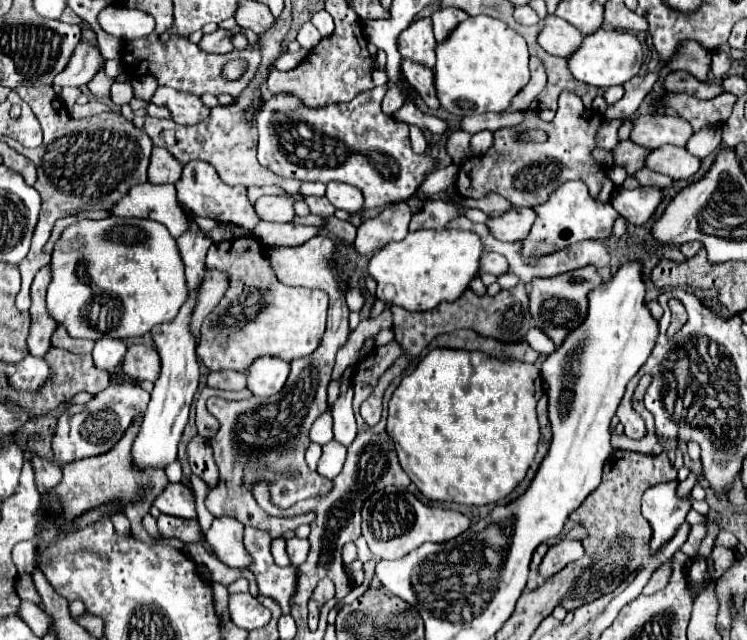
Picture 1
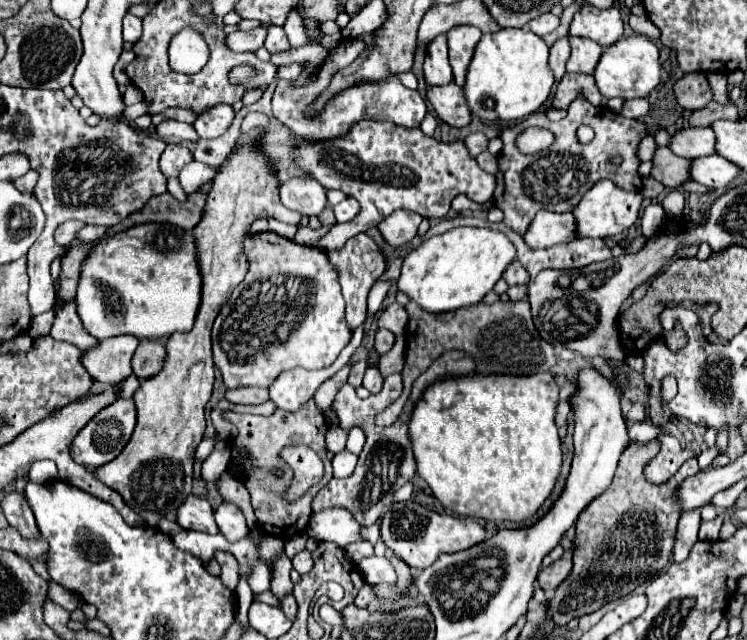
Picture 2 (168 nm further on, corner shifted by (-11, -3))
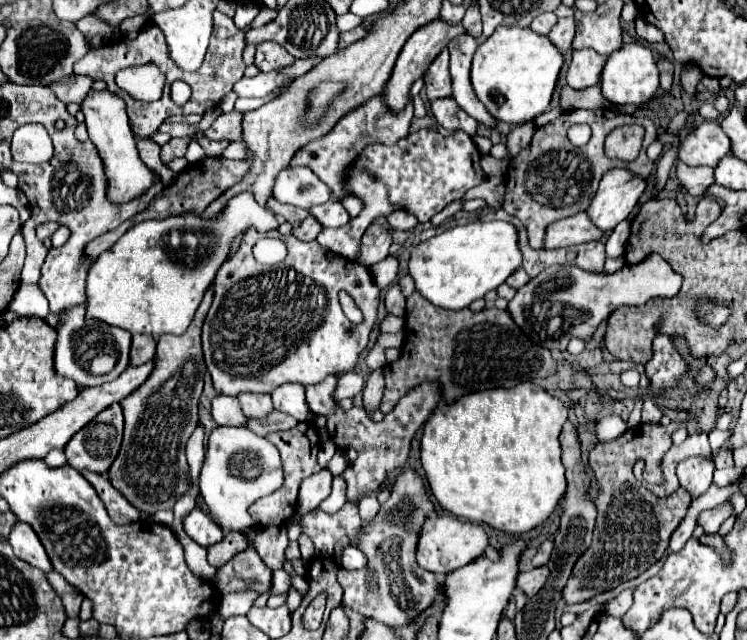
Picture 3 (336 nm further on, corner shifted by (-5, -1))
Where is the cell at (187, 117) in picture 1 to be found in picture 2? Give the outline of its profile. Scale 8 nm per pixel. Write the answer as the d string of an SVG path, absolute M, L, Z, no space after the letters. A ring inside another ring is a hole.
M215 105L215 109L207 109L207 113L199 113L193 127L201 139L215 139L223 135L235 117L233 107Z

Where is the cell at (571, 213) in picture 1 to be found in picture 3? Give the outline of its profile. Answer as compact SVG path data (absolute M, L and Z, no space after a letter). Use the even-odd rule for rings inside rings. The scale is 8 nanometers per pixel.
M623 167L609 169L603 175L597 195L593 197L587 209L591 221L601 231L613 231L623 219L629 217L639 197L643 195L645 187L647 187L645 177Z

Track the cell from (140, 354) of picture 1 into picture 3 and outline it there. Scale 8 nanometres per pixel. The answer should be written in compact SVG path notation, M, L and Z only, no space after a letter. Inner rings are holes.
M133 335L131 365L143 365L155 357L155 339L149 335Z

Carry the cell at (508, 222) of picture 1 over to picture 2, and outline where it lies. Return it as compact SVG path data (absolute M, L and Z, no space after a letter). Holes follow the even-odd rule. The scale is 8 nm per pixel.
M545 209L535 215L527 233L523 235L523 241L535 249L551 247L555 243L565 243L573 239L575 239L573 215L571 213L551 213Z

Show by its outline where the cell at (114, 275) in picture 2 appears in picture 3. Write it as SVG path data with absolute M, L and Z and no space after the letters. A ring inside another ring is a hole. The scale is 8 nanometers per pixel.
M249 191L233 195L233 199L229 199L225 211L221 211L217 219L205 219L203 215L189 213L189 215L173 215L163 221L143 221L139 225L133 225L133 229L129 229L89 269L87 303L85 303L87 317L127 329L129 333L147 333L153 337L159 337L163 333L173 335L185 333L185 329L193 321L193 315L205 291L213 285L219 267L227 259L233 239L251 227L257 229L259 233L267 233L271 229L277 229L279 221L267 207L261 207Z

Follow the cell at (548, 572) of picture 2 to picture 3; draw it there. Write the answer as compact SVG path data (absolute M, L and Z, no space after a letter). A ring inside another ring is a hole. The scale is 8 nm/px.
M535 567L531 571L525 571L525 573L519 573L517 577L517 587L523 589L523 593L527 597L533 597L541 587L543 583L547 581L549 577L549 569L547 567Z

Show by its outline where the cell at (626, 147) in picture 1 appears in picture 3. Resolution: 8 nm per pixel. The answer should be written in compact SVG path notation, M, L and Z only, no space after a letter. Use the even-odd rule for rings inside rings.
M679 163L677 177L693 197L705 197L707 189L715 183L711 167L689 167L685 163Z

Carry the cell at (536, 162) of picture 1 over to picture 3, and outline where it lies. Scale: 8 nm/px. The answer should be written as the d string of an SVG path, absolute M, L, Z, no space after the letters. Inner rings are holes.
M573 109L565 111L557 121L549 123L547 127L539 127L533 135L529 151L521 151L517 157L511 159L509 171L507 171L507 193L505 193L505 203L503 209L515 217L519 217L529 233L529 243L533 249L543 249L545 241L545 229L549 223L555 223L565 217L573 217L581 211L585 211L597 191L597 185L607 169L613 167L627 167L629 171L635 171L643 177L649 177L655 163L647 159L647 147L657 139L657 127L651 119L647 117L635 117L635 115L619 115L609 109L597 109L597 111L585 111L585 109ZM577 123L587 123L591 127L591 141L583 147L577 149L569 143L567 139L567 129ZM637 123L645 127L645 139L643 139L643 149L639 157L631 163L621 161L621 159L609 159L603 151L603 141L605 137L621 125Z

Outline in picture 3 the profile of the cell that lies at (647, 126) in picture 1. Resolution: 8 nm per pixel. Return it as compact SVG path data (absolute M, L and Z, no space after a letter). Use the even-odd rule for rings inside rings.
M703 121L685 141L681 141L679 159L691 167L717 167L719 159L731 153L731 139L717 121Z

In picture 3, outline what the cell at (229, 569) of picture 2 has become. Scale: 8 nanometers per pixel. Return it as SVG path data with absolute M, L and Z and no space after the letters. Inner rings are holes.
M249 547L217 569L217 587L221 593L257 591L257 595L265 595L269 593L271 577L273 571L263 563L259 553Z

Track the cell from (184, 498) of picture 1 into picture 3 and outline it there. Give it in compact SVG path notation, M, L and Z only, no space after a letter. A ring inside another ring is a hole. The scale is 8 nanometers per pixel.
M193 509L185 519L183 519L183 527L187 531L187 535L199 543L201 547L211 547L215 543L219 543L223 539L223 531L199 509Z

